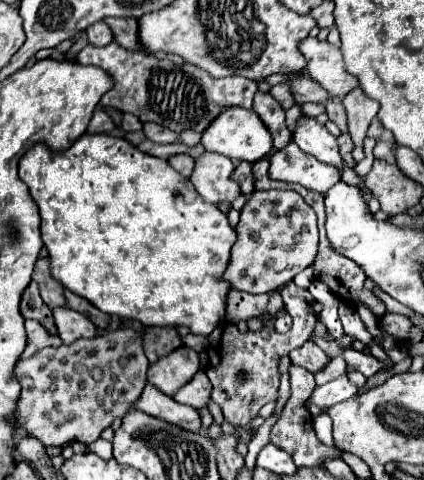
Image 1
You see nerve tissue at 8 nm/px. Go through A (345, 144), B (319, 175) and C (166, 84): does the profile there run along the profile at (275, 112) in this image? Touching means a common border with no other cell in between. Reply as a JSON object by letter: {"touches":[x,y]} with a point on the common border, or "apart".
{"A":"apart","B":{"touches":[283,147]},"C":{"touches":[252,99]}}

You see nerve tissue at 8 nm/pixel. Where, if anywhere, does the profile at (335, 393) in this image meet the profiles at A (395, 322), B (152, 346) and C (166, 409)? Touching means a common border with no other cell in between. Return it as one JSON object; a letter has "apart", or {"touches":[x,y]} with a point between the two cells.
{"A":"apart","B":"apart","C":"apart"}

